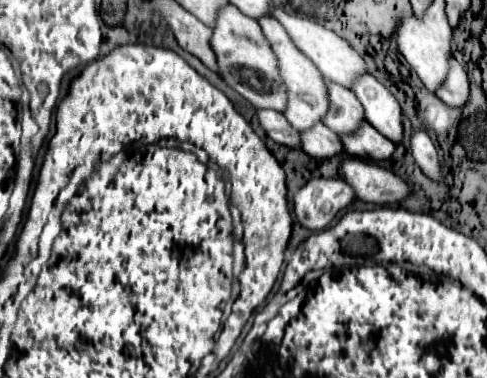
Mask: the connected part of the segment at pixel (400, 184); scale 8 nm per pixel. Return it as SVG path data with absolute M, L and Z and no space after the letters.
M343 157L339 163L339 173L341 179L353 187L355 195L369 203L387 205L409 193L409 185L401 177L357 157Z

